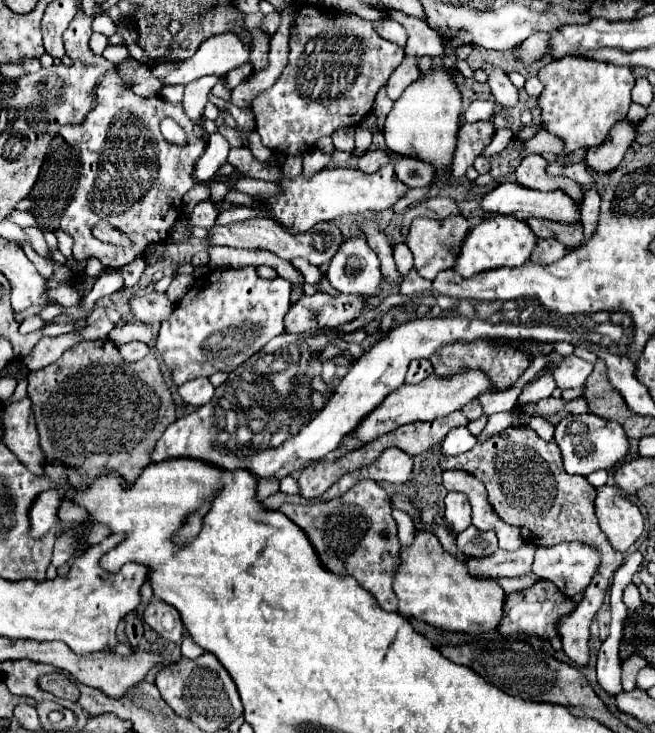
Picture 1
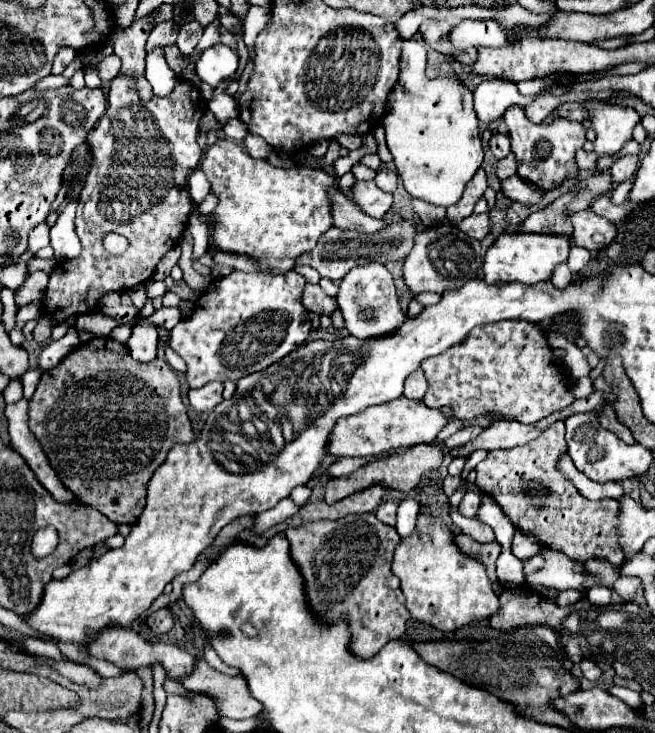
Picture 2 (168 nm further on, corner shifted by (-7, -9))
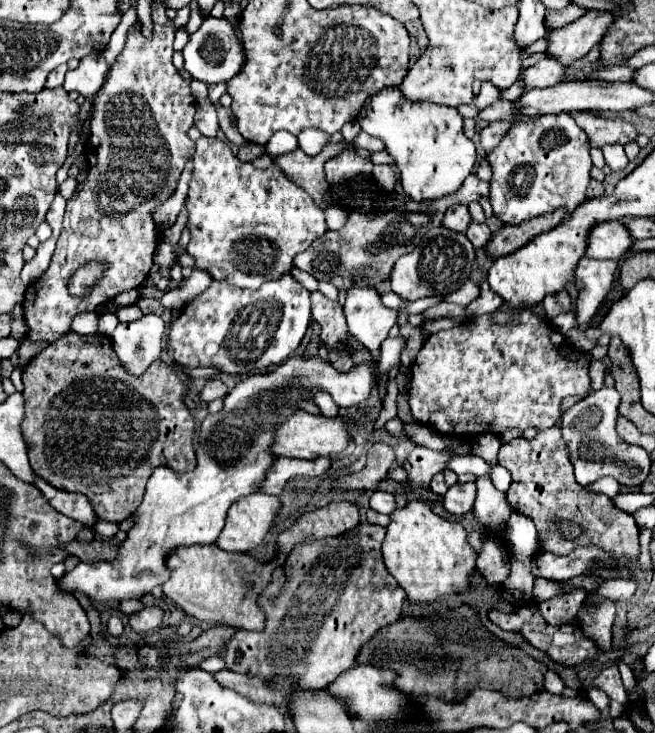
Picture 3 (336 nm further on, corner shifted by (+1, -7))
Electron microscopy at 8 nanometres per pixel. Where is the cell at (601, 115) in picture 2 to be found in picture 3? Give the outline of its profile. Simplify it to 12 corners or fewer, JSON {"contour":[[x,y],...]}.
{"contour":[[604,145],[606,165],[620,171],[628,165],[624,145]]}

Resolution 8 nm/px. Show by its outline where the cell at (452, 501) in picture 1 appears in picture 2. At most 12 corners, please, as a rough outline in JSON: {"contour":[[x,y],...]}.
{"contour":[[468,491],[458,507],[464,517],[474,517],[480,493]]}

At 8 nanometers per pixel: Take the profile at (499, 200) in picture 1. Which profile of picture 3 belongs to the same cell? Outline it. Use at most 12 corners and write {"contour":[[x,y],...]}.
{"contour":[[620,221],[588,231],[586,257],[620,259],[632,239]]}

